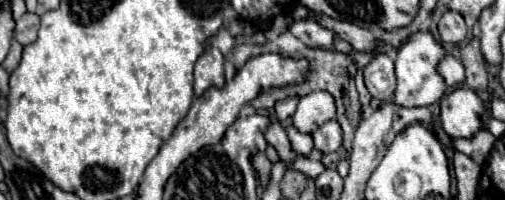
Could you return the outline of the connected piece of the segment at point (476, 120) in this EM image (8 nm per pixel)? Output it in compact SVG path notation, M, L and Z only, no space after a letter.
M456 88L440 102L442 128L452 138L472 138L482 128L484 104L470 88Z

